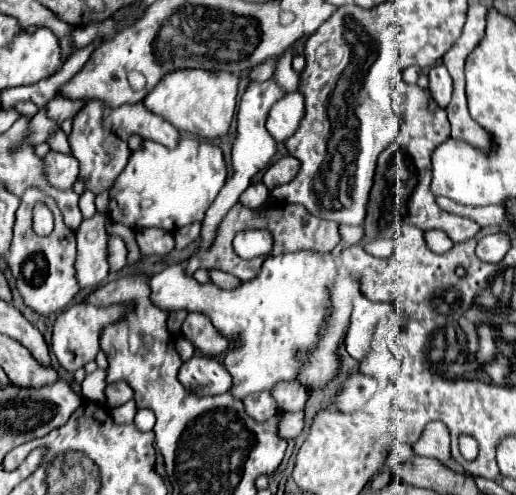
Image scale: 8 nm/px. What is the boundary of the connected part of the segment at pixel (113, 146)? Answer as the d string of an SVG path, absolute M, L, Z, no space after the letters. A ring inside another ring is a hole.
M86 100L84 106L76 112L72 120L72 132L68 136L68 144L72 154L80 162L80 180L84 180L84 188L94 194L110 192L120 170L124 170L130 148L128 138L138 134L142 140L154 140L166 148L174 148L180 140L180 132L166 122L164 118L152 114L142 104L124 104L120 108L112 108L102 100Z

